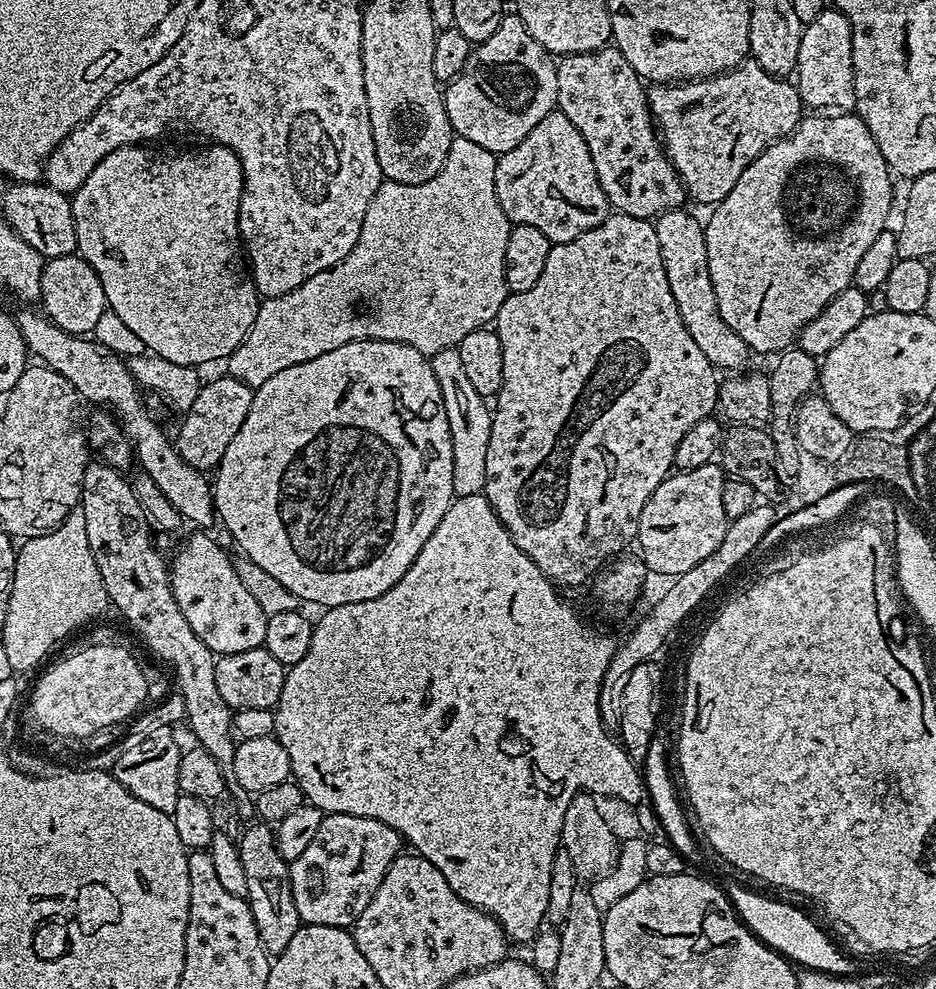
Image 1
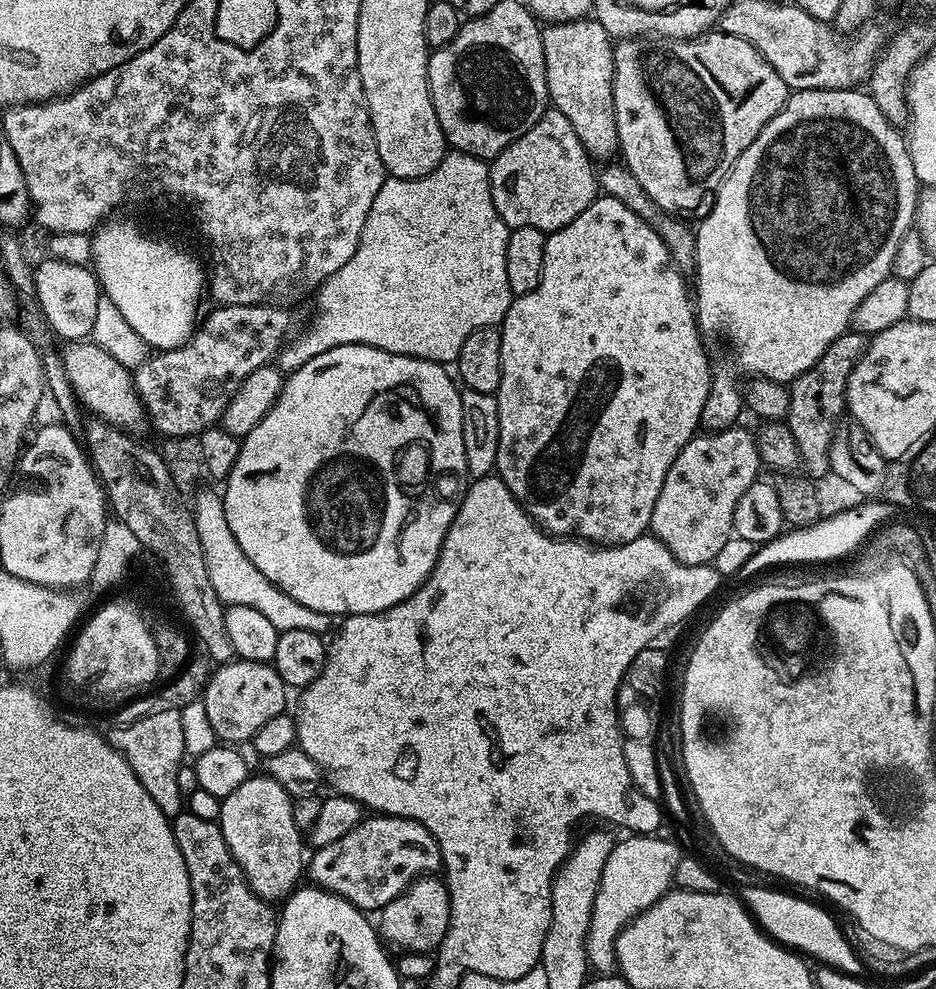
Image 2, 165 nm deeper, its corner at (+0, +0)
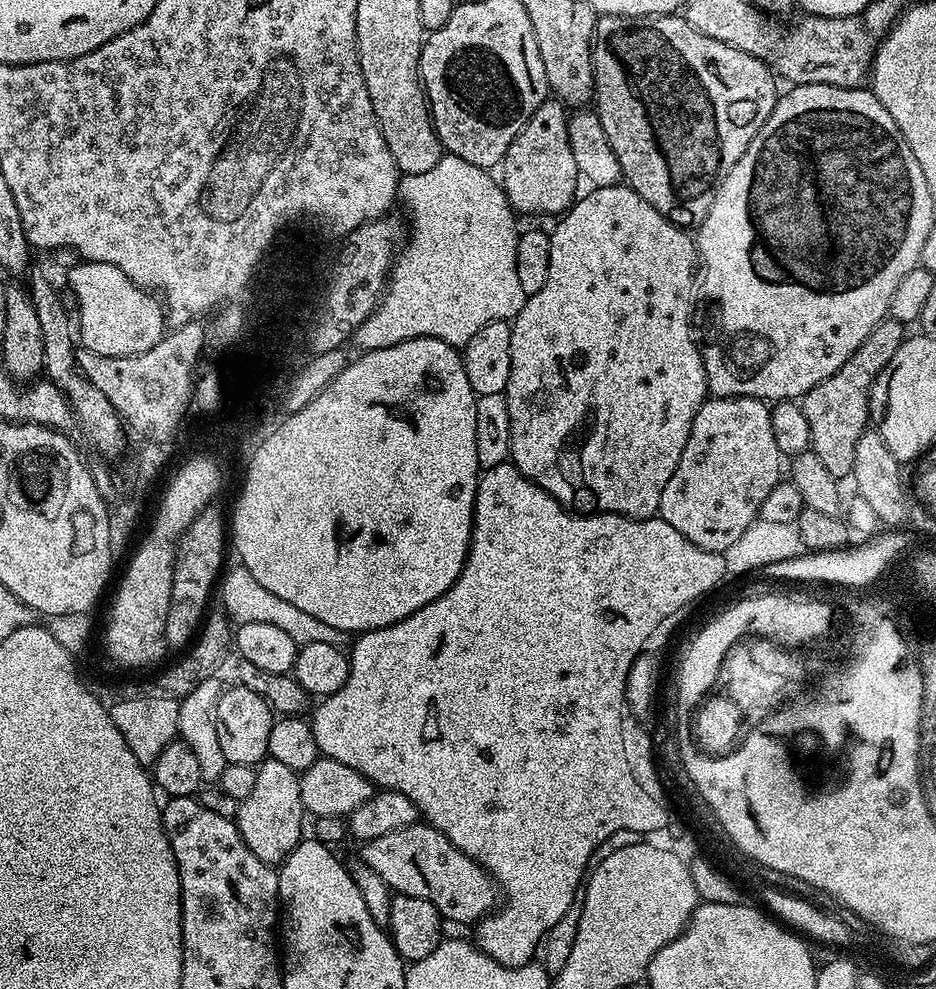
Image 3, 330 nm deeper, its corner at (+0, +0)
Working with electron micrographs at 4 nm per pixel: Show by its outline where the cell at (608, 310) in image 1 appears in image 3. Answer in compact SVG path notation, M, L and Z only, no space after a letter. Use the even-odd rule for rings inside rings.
M627 183L592 188L583 196L584 193L555 221L556 229L550 232L550 270L546 270L546 282L542 282L542 290L525 299L522 310L511 321L510 378L504 391L510 414L508 455L510 463L527 480L577 514L613 512L631 520L651 520L659 513L662 490L666 490L666 482L670 482L670 474L674 474L674 466L678 466L678 458L686 450L690 426L709 395L708 375L692 340L692 286L698 267L698 249L695 239L685 229L671 224Z

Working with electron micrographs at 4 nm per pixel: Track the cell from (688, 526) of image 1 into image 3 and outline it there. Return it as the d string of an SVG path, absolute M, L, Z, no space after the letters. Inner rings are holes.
M718 396L705 399L690 426L690 438L686 438L686 450L682 450L682 458L678 458L678 466L674 466L674 474L670 474L670 482L666 482L666 490L662 490L659 519L670 522L670 526L674 526L674 530L678 530L678 534L682 534L682 538L690 538L690 542L694 542L694 546L723 554L728 546L733 545L742 534L746 533L748 527L757 522L762 502L766 502L766 494L770 494L770 490L774 490L774 486L782 479L780 463L782 463L782 457L778 450L778 442L774 442L772 413L765 401L755 400L752 396Z

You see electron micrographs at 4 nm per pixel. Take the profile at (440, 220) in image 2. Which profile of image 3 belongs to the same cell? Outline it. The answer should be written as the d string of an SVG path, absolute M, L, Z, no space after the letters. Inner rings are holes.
M451 154L441 155L438 166L423 174L404 176L398 184L398 200L408 211L412 241L395 253L390 279L376 309L358 326L354 341L360 350L373 352L386 346L398 346L410 338L442 338L457 350L490 322L515 320L526 299L518 282L516 251L518 250L517 217L514 215L503 187L487 168L474 166L466 158Z

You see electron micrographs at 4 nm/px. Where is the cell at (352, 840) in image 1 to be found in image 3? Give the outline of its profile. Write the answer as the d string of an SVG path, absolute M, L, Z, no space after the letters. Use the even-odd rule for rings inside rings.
M417 822L402 830L382 834L382 838L367 841L363 848L364 862L382 878L385 886L401 896L430 901L445 921L472 926L497 907L496 881L480 863L462 854L462 850L452 845L450 838L427 822Z

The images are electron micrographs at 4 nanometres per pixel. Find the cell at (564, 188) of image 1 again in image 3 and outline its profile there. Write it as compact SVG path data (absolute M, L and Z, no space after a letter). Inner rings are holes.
M544 100L514 142L510 142L510 150L506 150L502 161L502 187L513 213L556 218L567 212L577 199L576 187L581 187L582 181L570 150L569 115L569 109L561 101Z

